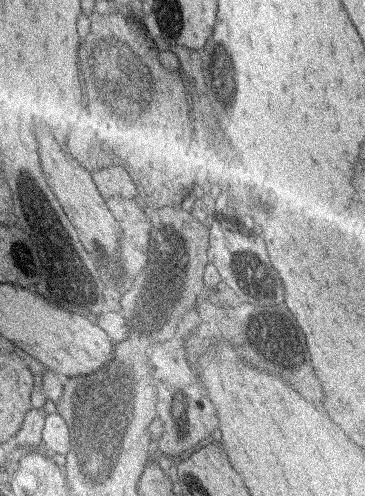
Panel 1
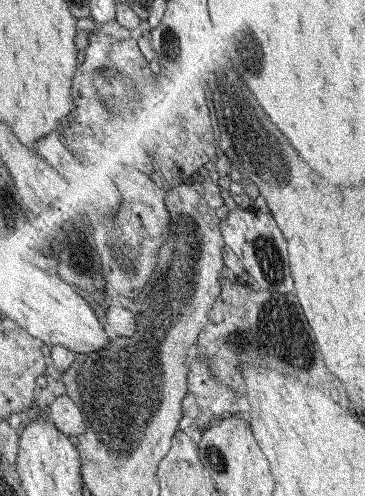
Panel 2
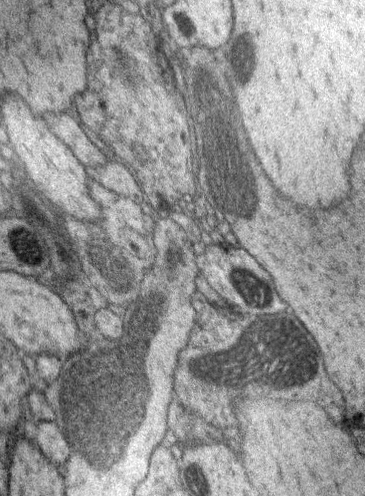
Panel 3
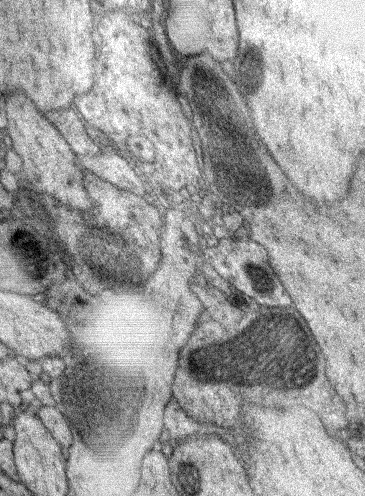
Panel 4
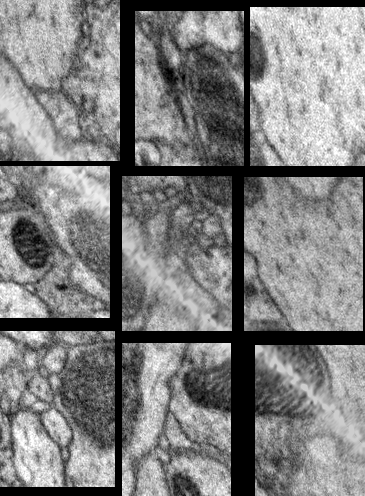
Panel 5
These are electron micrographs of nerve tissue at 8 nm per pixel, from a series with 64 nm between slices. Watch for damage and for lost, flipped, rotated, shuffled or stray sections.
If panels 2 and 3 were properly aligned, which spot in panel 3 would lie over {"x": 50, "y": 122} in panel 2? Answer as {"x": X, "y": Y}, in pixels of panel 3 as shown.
{"x": 64, "y": 103}

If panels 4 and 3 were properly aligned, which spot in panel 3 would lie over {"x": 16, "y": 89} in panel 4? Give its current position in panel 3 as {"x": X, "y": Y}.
{"x": 8, "y": 80}

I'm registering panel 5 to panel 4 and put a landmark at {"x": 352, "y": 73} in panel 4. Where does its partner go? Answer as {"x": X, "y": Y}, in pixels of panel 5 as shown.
{"x": 350, "y": 76}

